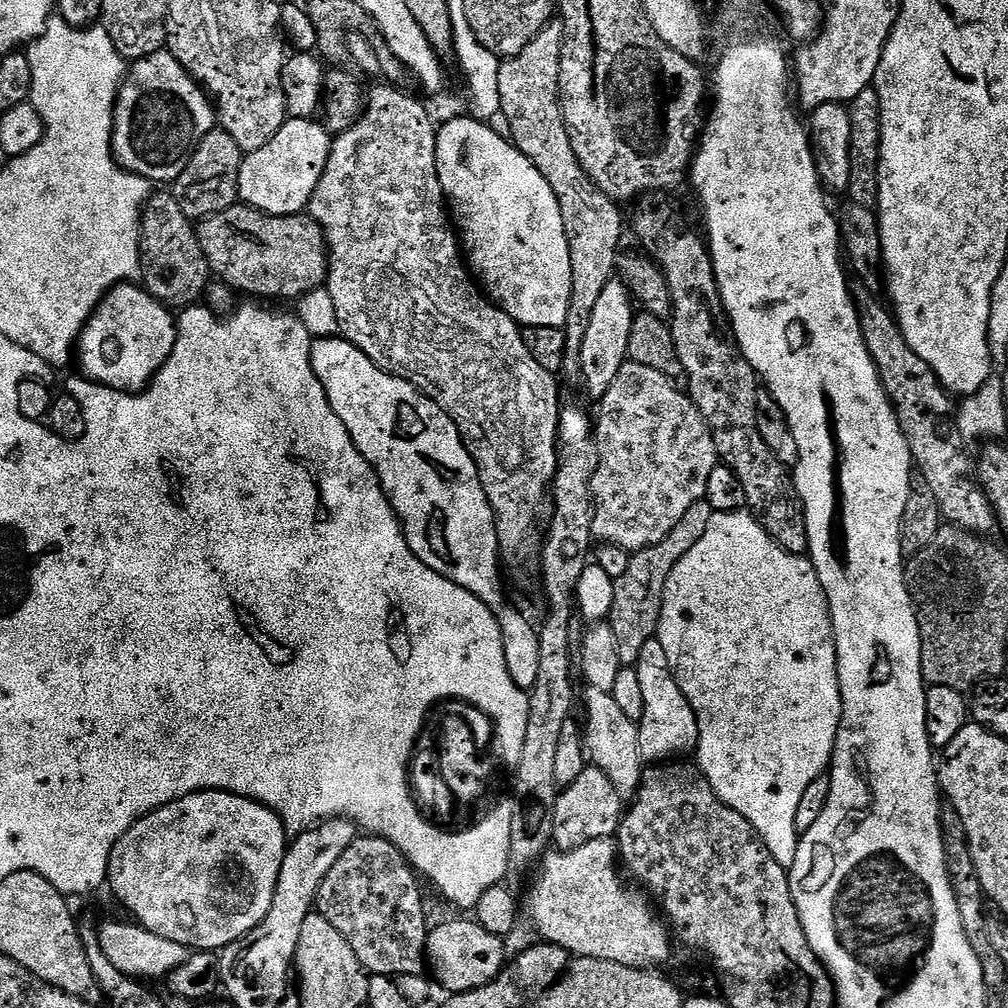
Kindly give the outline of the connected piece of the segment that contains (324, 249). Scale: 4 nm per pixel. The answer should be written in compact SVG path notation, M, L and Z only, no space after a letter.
M237 202L232 208L201 219L198 231L209 269L215 275L217 272L220 275L217 277L237 293L250 292L254 296L270 296L274 300L295 302L310 290L325 287L330 249L323 228L311 215L271 216L266 212L259 212L257 208L250 208L243 202Z

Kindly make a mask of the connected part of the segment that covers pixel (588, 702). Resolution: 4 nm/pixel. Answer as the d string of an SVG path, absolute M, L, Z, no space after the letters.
M585 687L582 704L583 700L584 712L588 715L588 722L586 720L582 726L587 755L591 763L604 771L606 778L610 778L621 801L631 802L635 800L636 791L640 789L640 780L644 777L646 767L646 761L639 750L640 725L626 714L626 710L622 710L611 692Z

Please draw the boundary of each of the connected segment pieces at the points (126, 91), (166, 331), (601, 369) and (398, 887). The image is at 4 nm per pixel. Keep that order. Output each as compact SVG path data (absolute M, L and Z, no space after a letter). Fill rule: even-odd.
M161 50L127 69L112 115L112 155L127 172L136 172L164 186L186 170L196 148L217 124L216 110L207 91L172 52Z
M125 282L111 288L101 300L84 327L78 345L78 364L89 380L110 386L119 392L139 392L152 383L156 371L172 357L178 335L178 320L173 309L156 299L147 288L136 282Z
M613 278L606 286L606 290L602 290L598 303L594 306L590 326L586 328L586 338L580 347L582 385L584 384L592 402L599 402L604 397L606 390L610 390L610 382L618 378L618 370L622 370L622 366L628 360L634 309L632 309L633 301L630 299L629 285L623 279L621 280ZM628 296L630 301L628 301Z
M364 834L352 843L342 858L338 858L334 870L326 874L326 882L322 882L316 899L316 908L350 942L361 968L377 976L393 978L421 975L426 968L430 923L424 913L424 892L420 883L422 880L416 869L391 842L382 836Z

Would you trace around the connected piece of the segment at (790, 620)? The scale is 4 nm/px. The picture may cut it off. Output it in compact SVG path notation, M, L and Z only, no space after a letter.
M751 511L713 512L710 526L706 526L706 534L702 534L702 539L691 550L686 550L678 566L670 570L670 578L666 582L664 605L660 611L660 624L656 628L655 637L662 642L662 647L669 658L669 666L690 706L696 711L700 740L694 756L697 756L695 759L698 761L698 767L708 777L716 797L726 806L738 810L756 827L756 833L764 839L764 844L770 850L770 854L774 854L779 864L792 865L800 845L800 836L796 831L798 802L802 802L802 794L806 794L806 786L810 786L814 778L825 775L829 771L832 751L836 749L840 719L844 713L832 611L828 605L828 595L824 593L820 575L817 574L811 559L804 554L786 551Z

